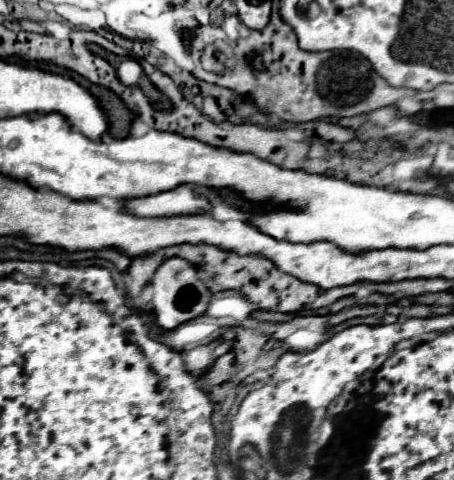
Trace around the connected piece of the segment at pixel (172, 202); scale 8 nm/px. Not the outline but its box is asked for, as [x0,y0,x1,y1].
[125,186,209,216]

